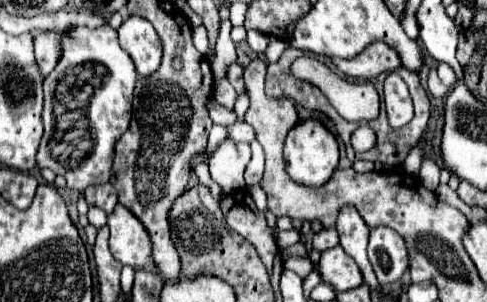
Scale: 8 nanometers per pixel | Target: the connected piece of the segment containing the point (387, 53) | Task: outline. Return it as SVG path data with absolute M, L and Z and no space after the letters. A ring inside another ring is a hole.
M382 41L374 42L372 46L368 46L368 50L364 50L364 54L358 54L356 58L332 58L332 64L336 64L336 68L342 70L348 78L360 80L374 78L382 72L392 72L398 68L398 63L401 63L401 60L396 50Z

